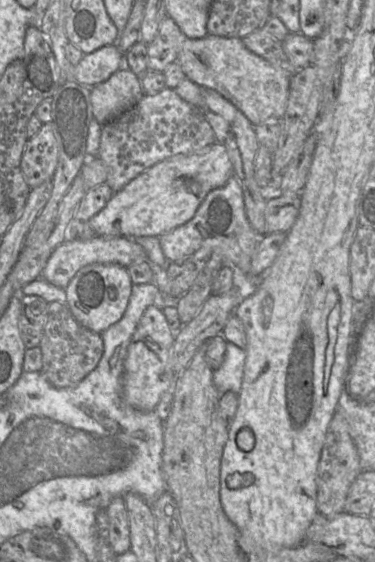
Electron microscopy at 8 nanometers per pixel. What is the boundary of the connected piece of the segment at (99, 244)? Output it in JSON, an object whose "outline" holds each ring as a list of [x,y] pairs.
{"outline":[[[96,236],[88,240],[64,241],[52,252],[41,277],[57,287],[66,288],[74,275],[86,265],[93,263],[118,264],[127,268],[145,260],[148,258],[144,248],[126,237]]]}

